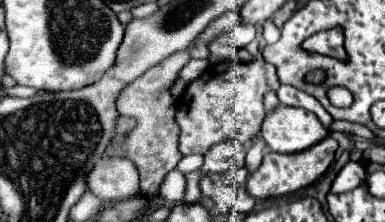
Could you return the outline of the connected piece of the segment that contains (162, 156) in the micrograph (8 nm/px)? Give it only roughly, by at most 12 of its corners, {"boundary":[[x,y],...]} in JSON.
{"boundary":[[193,45],[169,55],[117,99],[137,119],[125,141],[141,195],[159,193],[183,157],[169,89]]}

